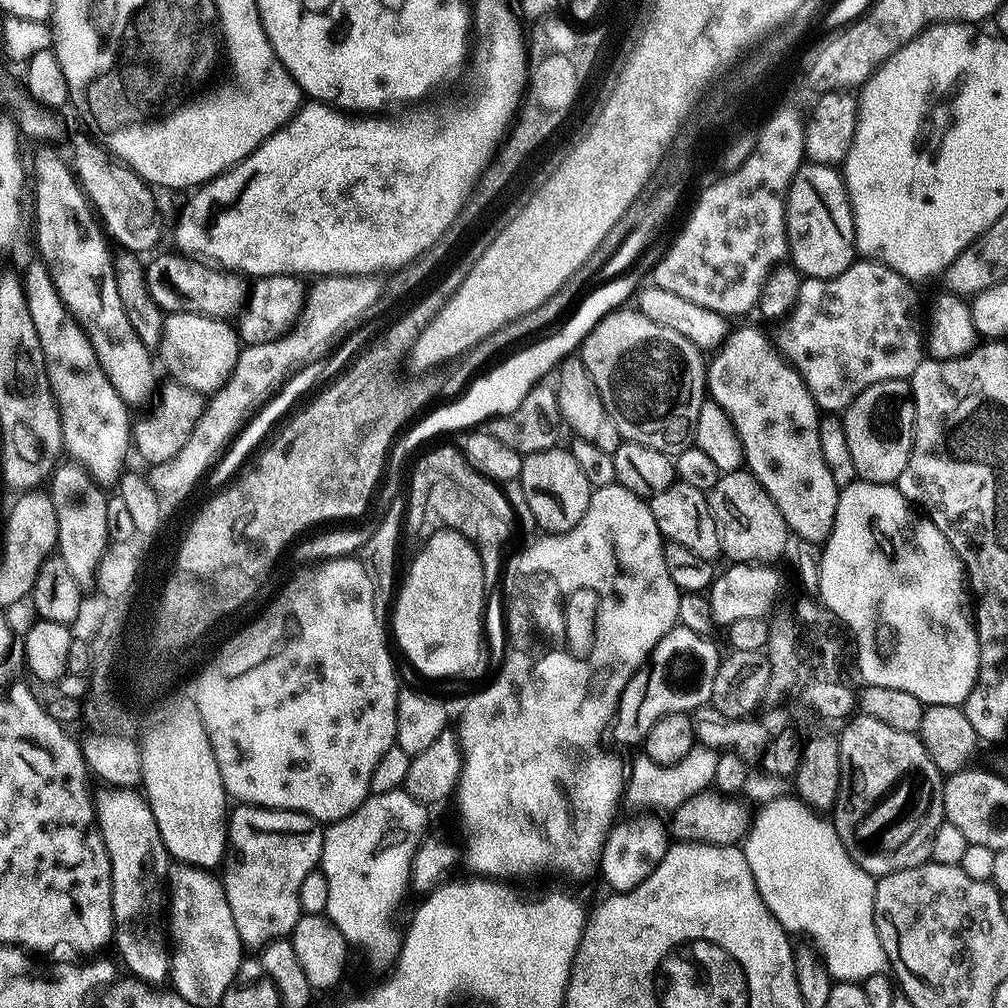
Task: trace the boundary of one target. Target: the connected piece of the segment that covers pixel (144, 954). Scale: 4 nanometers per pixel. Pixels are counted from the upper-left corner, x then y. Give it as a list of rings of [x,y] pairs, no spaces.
[[[128,790],[106,791],[95,797],[96,823],[100,826],[112,871],[114,945],[135,979],[149,986],[160,986],[163,980],[165,983],[169,979],[172,970],[170,936],[159,920],[166,912],[170,857],[147,799]]]

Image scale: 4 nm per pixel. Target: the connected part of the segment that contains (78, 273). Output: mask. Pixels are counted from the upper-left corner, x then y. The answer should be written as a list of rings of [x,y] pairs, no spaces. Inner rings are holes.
[[[40,148],[33,154],[32,160],[30,156],[30,168],[31,171],[32,168],[36,171],[34,242],[36,240],[40,246],[41,259],[48,266],[48,273],[52,276],[52,281],[62,302],[91,338],[96,357],[110,378],[114,390],[118,390],[118,394],[124,399],[125,404],[135,406],[146,399],[151,390],[153,393],[154,385],[157,383],[156,368],[152,365],[153,353],[138,338],[138,334],[122,306],[122,298],[118,298],[114,252],[112,254],[113,245],[106,235],[104,225],[98,219],[96,209],[93,208],[87,194],[80,187],[71,163],[65,157],[63,160],[52,148]]]

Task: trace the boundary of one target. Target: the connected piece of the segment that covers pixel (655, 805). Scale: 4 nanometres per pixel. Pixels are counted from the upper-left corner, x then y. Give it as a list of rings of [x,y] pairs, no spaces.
[[[693,746],[682,762],[670,766],[655,764],[650,757],[640,754],[626,776],[626,800],[636,808],[653,808],[656,812],[671,814],[682,802],[694,798],[699,792],[709,791],[715,778],[717,753],[710,748]]]

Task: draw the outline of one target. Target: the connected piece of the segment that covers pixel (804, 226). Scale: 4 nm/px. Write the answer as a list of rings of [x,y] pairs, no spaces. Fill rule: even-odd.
[[[802,179],[793,180],[788,188],[786,199],[788,209],[788,241],[790,243],[790,260],[801,277],[814,279],[830,279],[842,274],[857,259],[856,245],[852,244],[838,230],[837,223],[831,217],[830,210],[818,196],[817,190],[810,182]],[[836,256],[840,256],[840,264],[836,264]]]

